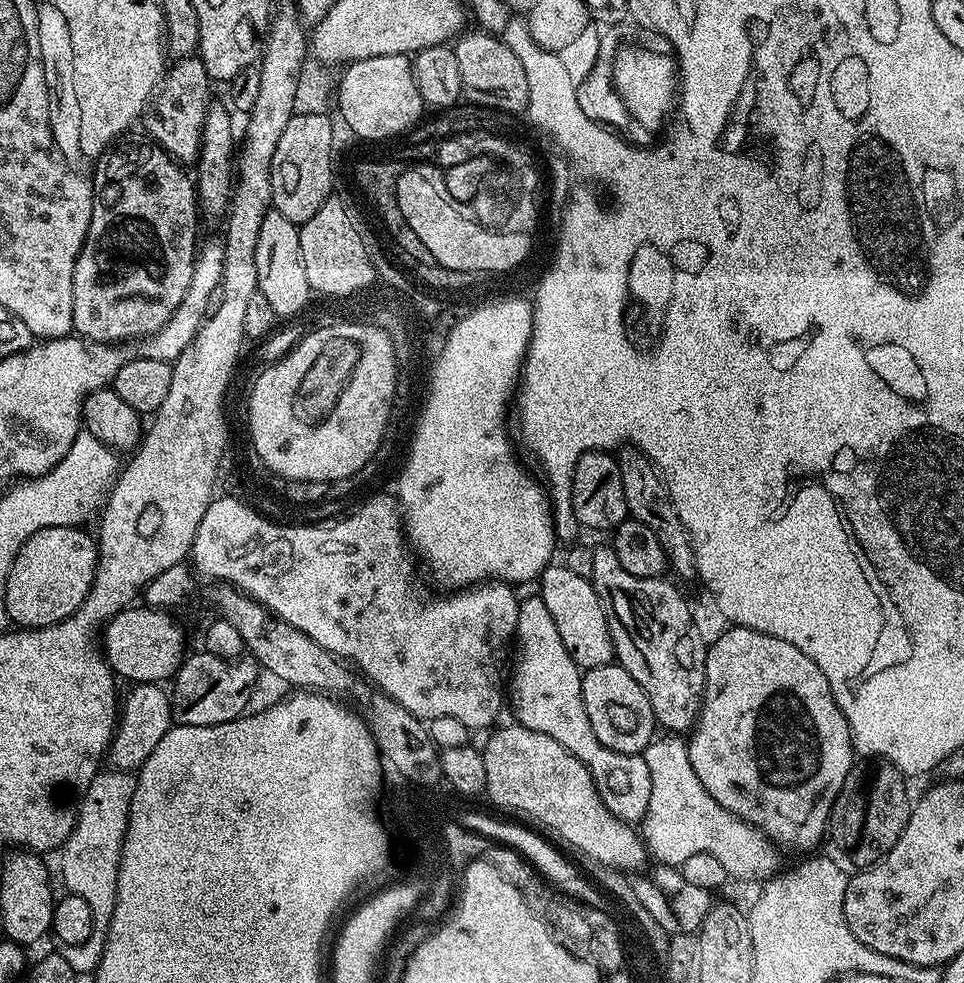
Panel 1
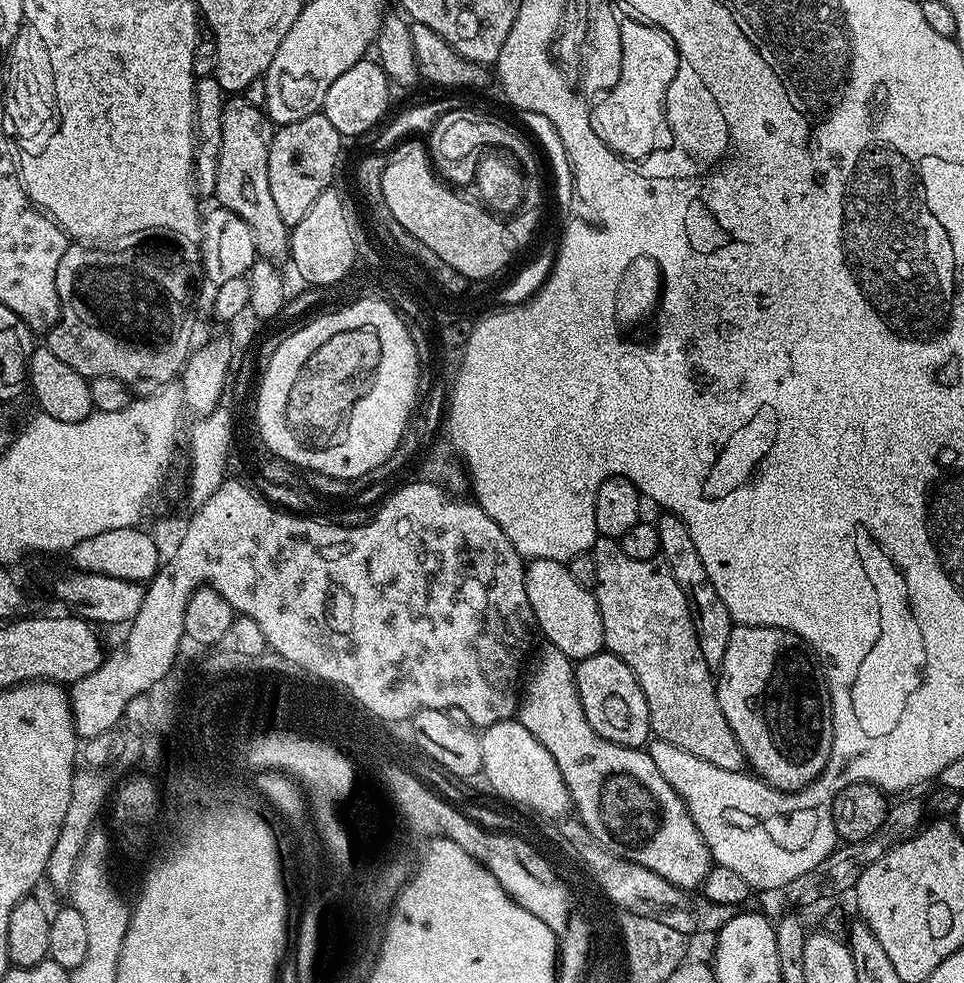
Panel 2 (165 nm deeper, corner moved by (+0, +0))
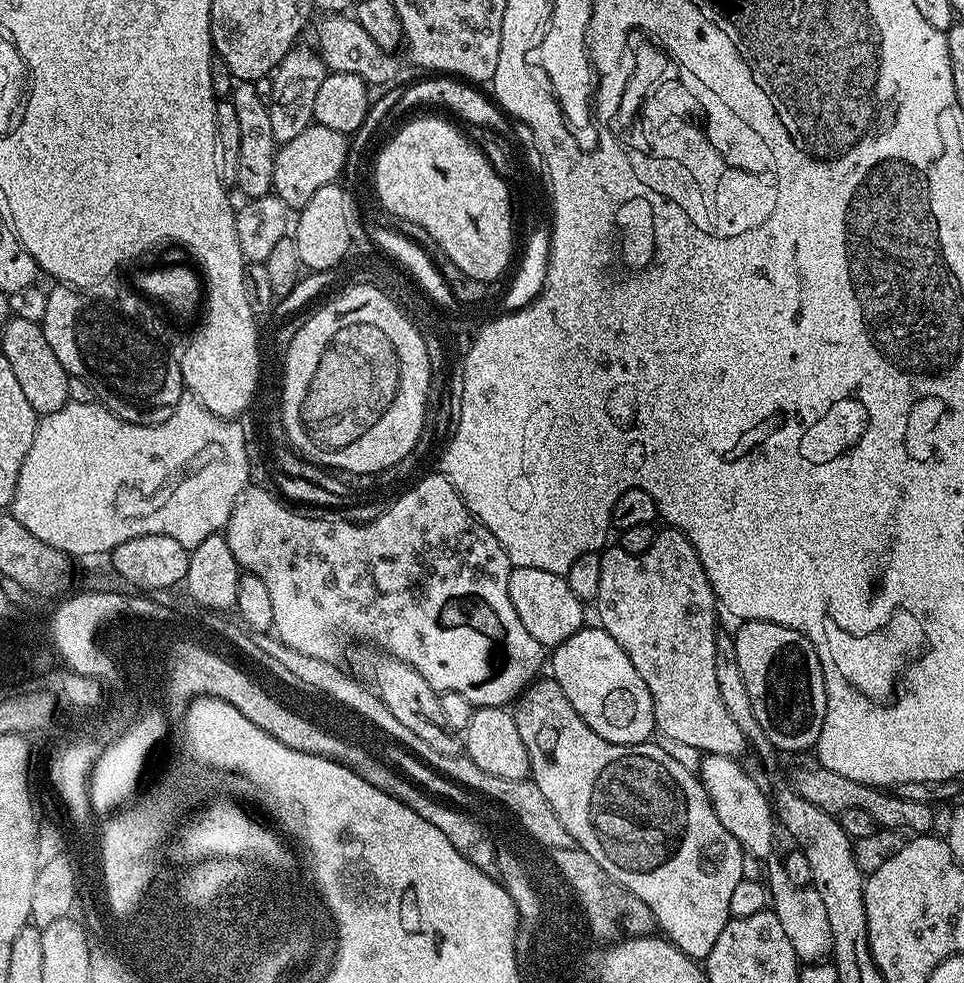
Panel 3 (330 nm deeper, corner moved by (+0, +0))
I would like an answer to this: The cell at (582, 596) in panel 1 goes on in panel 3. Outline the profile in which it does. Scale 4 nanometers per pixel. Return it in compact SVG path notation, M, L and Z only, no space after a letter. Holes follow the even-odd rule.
M513 568L510 574L510 602L514 602L514 611L518 613L518 618L522 618L522 626L526 626L527 632L538 638L538 642L548 650L566 642L566 638L573 636L586 624L585 601L577 598L574 590L570 590L564 576L550 574L550 570Z

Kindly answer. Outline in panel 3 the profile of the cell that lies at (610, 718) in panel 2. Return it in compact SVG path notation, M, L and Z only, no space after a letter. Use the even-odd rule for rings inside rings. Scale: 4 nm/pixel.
M579 628L566 642L551 649L550 668L551 664L551 679L562 686L562 694L570 698L570 706L578 710L594 734L615 744L643 744L653 739L656 719L650 690L646 690L646 682L642 682L642 674L634 670L634 662L630 662L626 650L610 638L606 629Z

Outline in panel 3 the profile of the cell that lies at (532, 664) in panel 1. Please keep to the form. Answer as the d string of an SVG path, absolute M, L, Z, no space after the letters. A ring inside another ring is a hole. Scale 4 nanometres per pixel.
M551 678L533 680L515 701L514 715L518 734L522 734L522 742L528 751L530 778L536 783L538 790L542 790L546 802L550 802L554 814L558 814L558 818L562 818L562 826L566 826L566 830L571 834L573 845L594 858L594 861L610 874L610 878L617 880L626 890L630 890L632 894L636 894L638 898L646 902L646 906L650 908L650 913L655 920L655 927L659 931L665 932L661 933L666 937L668 943L674 945L678 951L686 954L692 960L697 962L707 960L710 950L714 950L714 942L718 942L718 934L722 934L722 930L730 919L730 897L737 888L738 882L745 879L746 853L741 848L738 838L734 838L734 834L730 834L730 830L726 830L726 826L722 826L722 822L718 822L718 814L708 800L708 790L704 786L704 781L693 769L682 766L682 762L670 758L670 754L666 754L666 750L662 750L655 742L615 744L606 742L606 738L594 734L594 730L590 730L590 726L586 726L586 722L580 717L578 710L574 710L574 706L570 706L570 698L566 698L566 694L562 694L562 686L558 686L558 682Z

